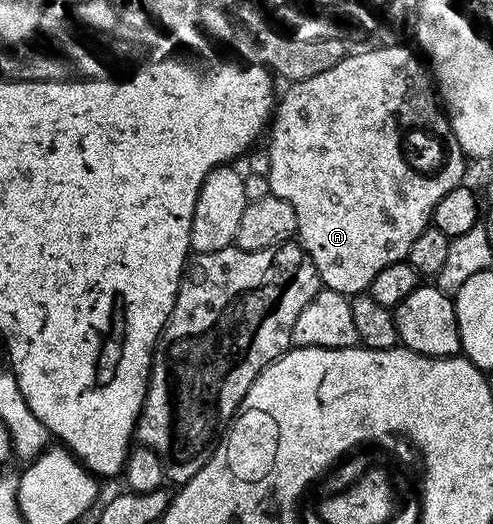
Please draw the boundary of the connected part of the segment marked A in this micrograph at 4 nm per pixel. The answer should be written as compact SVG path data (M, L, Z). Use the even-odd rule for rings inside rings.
M384 45L381 49L364 49L361 53L349 52L341 61L334 63L330 71L322 71L322 75L314 75L310 79L291 82L287 86L284 98L281 101L279 98L275 106L274 116L270 122L272 138L266 142L270 155L270 171L267 178L271 196L286 199L286 203L294 207L294 215L298 215L296 231L299 244L303 245L310 255L320 276L321 286L325 289L333 289L345 295L363 294L370 287L374 275L382 271L382 267L390 267L390 263L398 263L407 258L410 243L414 243L414 239L418 239L418 235L422 235L422 231L429 228L438 199L442 199L446 191L465 180L466 158L462 147L458 147L458 135L454 135L450 127L447 112L442 111L433 78L425 62L417 57L404 45Z

